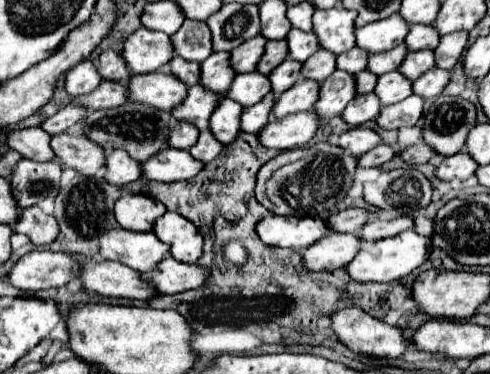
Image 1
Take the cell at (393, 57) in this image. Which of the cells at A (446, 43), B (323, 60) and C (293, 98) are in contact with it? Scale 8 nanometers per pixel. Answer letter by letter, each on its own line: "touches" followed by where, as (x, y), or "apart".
A: apart
B: apart
C: apart

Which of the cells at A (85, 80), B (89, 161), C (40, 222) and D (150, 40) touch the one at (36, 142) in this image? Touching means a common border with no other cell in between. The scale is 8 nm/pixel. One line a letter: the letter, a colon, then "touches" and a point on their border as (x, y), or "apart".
A: apart
B: touches (50, 148)
C: apart
D: apart

